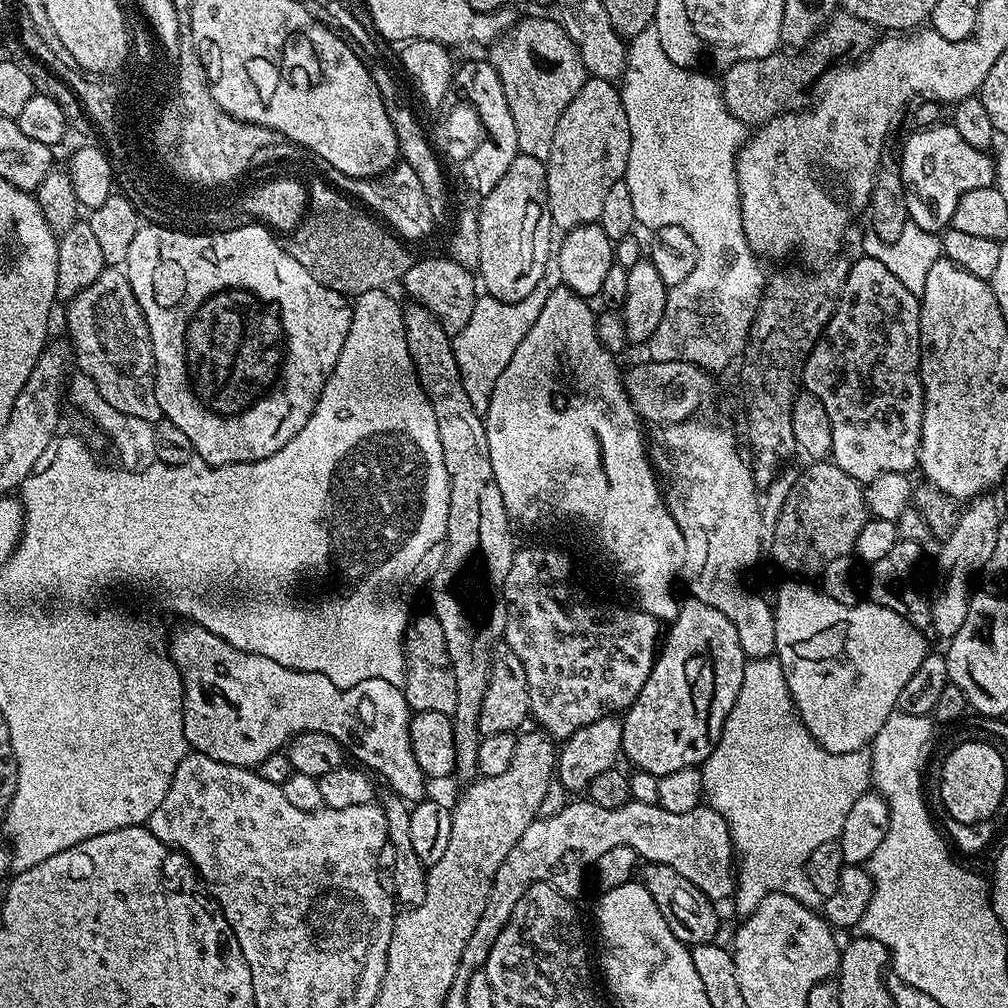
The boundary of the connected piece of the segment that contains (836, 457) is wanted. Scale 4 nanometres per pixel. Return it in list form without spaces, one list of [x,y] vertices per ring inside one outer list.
[[[861,255],[859,259],[860,261],[852,269],[850,267],[847,269],[844,283],[838,293],[838,299],[831,309],[831,312],[833,311],[832,317],[829,318],[828,325],[826,325],[827,320],[823,325],[820,338],[816,341],[816,345],[812,347],[812,353],[810,353],[804,364],[802,384],[807,391],[813,392],[818,397],[822,402],[822,406],[826,406],[826,414],[830,414],[830,430],[832,431],[831,463],[836,464],[846,474],[850,474],[850,478],[867,482],[878,478],[882,474],[890,474],[891,472],[908,474],[911,473],[911,468],[915,469],[917,467],[920,458],[924,387],[920,381],[920,302],[918,297],[910,294],[910,290],[906,290],[906,286],[902,286],[902,282],[898,282],[898,278],[894,278],[894,274],[890,274],[890,270],[886,270],[886,266],[882,266],[882,262],[865,255]]]

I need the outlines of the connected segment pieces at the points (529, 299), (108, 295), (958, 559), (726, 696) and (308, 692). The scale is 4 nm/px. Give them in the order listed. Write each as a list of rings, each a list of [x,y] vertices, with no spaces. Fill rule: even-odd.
[[[541,282],[537,288],[530,290],[526,298],[513,304],[496,300],[487,294],[481,295],[476,301],[470,322],[461,332],[455,333],[454,347],[458,370],[462,374],[466,394],[476,412],[487,412],[492,391],[502,370],[506,370],[510,358],[514,358],[514,350],[518,350],[522,338],[526,338],[526,334],[534,326],[549,291],[549,285]]]
[[[105,267],[104,272],[86,286],[86,290],[67,301],[66,308],[66,336],[74,353],[75,367],[88,375],[94,386],[98,386],[98,394],[102,394],[114,410],[122,410],[122,414],[153,422],[161,419],[150,330],[127,275],[119,267]]]
[[[985,494],[969,503],[961,511],[958,518],[958,527],[954,534],[946,538],[939,545],[940,548],[940,572],[944,575],[944,585],[940,593],[930,600],[930,628],[941,636],[944,642],[954,638],[958,634],[962,622],[966,622],[966,610],[968,609],[968,598],[972,584],[972,575],[975,572],[983,573],[990,562],[990,554],[998,539],[998,526],[1002,519],[1002,513],[996,509],[991,495]]]
[[[685,599],[680,604],[680,612],[671,621],[668,637],[663,637],[658,648],[658,655],[653,659],[650,678],[646,678],[646,686],[638,694],[638,698],[623,713],[622,742],[623,755],[633,769],[649,772],[657,778],[666,774],[674,774],[674,770],[703,765],[716,745],[716,739],[724,725],[724,719],[734,706],[734,698],[738,698],[738,690],[742,687],[742,670],[746,657],[738,642],[738,630],[714,606],[706,606],[701,600]]]
[[[197,627],[195,631],[196,632],[186,633],[181,640],[176,640],[173,644],[171,641],[170,644],[170,659],[173,664],[179,667],[180,686],[181,689],[186,690],[186,727],[184,733],[188,739],[189,749],[206,754],[218,762],[233,764],[239,768],[255,769],[266,758],[270,758],[270,754],[281,751],[296,733],[324,732],[328,736],[333,736],[334,739],[340,743],[341,749],[346,750],[347,755],[351,757],[351,759],[352,756],[356,759],[353,761],[359,762],[365,769],[371,770],[370,768],[373,768],[373,770],[392,787],[391,791],[395,793],[395,795],[409,802],[419,802],[425,799],[426,792],[424,792],[424,783],[426,783],[426,777],[422,770],[422,766],[418,766],[418,762],[414,758],[414,752],[410,746],[408,730],[410,709],[404,697],[401,685],[382,682],[382,678],[370,678],[366,682],[358,682],[352,688],[339,689],[322,674],[318,674],[317,672],[295,672],[292,668],[287,668],[278,662],[274,662],[274,658],[262,658],[262,654],[250,654],[246,650],[238,650],[234,646],[230,646],[230,642],[226,642],[221,636],[216,636],[213,632],[208,632],[202,627]]]

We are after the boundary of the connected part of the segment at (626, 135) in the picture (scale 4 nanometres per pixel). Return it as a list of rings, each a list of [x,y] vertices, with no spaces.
[[[593,76],[574,94],[570,106],[558,118],[554,147],[546,162],[548,209],[557,229],[567,230],[595,224],[602,214],[606,193],[614,182],[624,179],[630,158],[630,122],[626,118],[620,88],[611,80]]]

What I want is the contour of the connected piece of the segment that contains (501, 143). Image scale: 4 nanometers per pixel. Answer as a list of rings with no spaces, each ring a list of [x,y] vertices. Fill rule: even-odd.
[[[487,59],[468,60],[464,65],[459,65],[455,72],[460,75],[460,88],[464,88],[464,92],[468,92],[472,100],[476,100],[476,103],[482,106],[480,116],[484,116],[488,132],[492,132],[492,140],[488,140],[484,148],[474,150],[467,157],[468,164],[472,167],[472,176],[476,179],[477,193],[483,194],[496,185],[502,174],[506,174],[510,162],[514,162],[514,158],[520,152],[518,130],[514,130],[514,118],[510,114],[510,106],[506,106],[506,94],[502,90],[502,82],[491,62]]]

